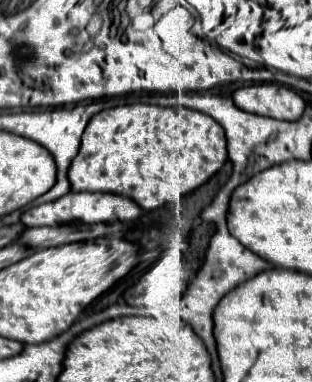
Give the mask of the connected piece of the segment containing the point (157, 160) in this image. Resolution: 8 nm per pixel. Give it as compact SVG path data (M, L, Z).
M129 104L95 114L81 140L81 148L69 166L73 192L113 192L131 198L143 210L155 210L167 202L177 202L197 186L207 182L227 160L225 132L207 114L191 108L163 108L151 104Z

